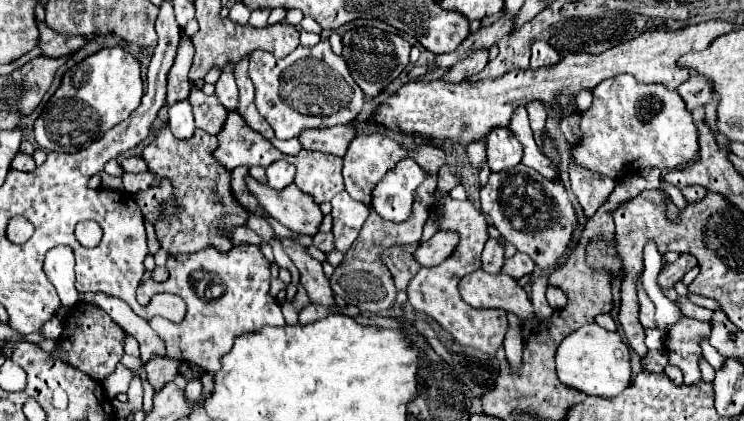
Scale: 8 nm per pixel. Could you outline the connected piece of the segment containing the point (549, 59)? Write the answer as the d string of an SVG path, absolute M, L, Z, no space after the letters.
M535 40L531 46L531 70L539 70L539 68L547 68L551 64L557 64L561 60L559 52L545 40Z

